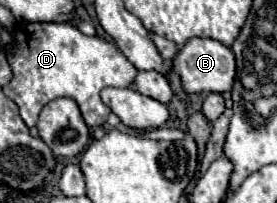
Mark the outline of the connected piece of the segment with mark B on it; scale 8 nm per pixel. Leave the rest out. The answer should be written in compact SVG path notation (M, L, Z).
M193 37L185 47L179 49L173 69L179 75L187 93L225 93L233 87L235 81L235 55L233 51L209 37Z

